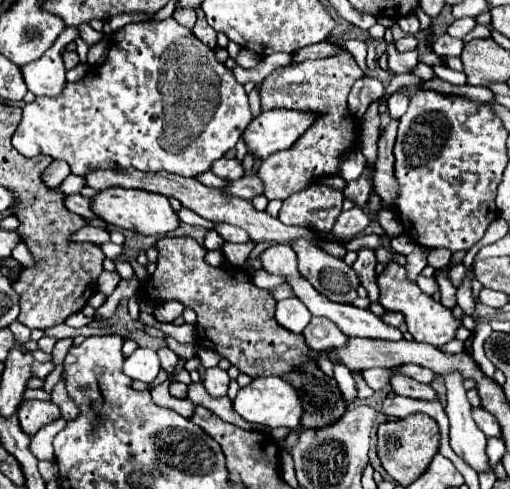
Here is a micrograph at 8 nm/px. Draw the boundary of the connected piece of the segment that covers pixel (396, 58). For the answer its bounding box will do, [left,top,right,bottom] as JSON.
[386,42,418,74]

